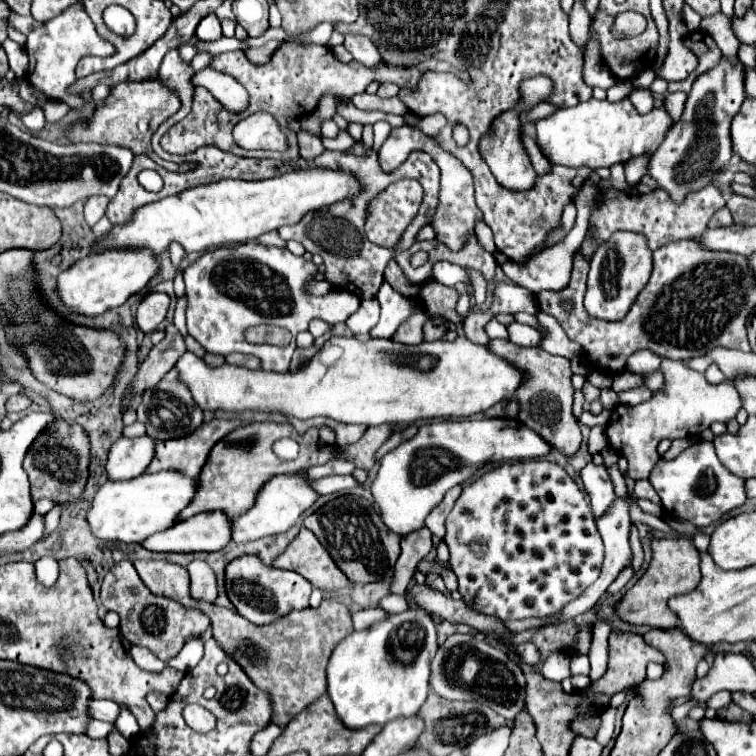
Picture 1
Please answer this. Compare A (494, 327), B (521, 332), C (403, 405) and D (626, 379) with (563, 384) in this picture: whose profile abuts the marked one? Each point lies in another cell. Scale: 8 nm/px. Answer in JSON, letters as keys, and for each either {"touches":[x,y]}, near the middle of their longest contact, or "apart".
{"A":{"touches":[500,338]},"B":{"touches":[524,345]},"C":{"touches":[511,364]},"D":"apart"}

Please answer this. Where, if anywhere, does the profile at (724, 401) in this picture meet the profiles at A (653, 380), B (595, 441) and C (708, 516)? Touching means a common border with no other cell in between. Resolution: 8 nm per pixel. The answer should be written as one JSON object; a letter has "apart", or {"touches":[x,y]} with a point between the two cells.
{"A":{"touches":[653,372]},"B":{"touches":[606,436]},"C":{"touches":[652,468]}}

